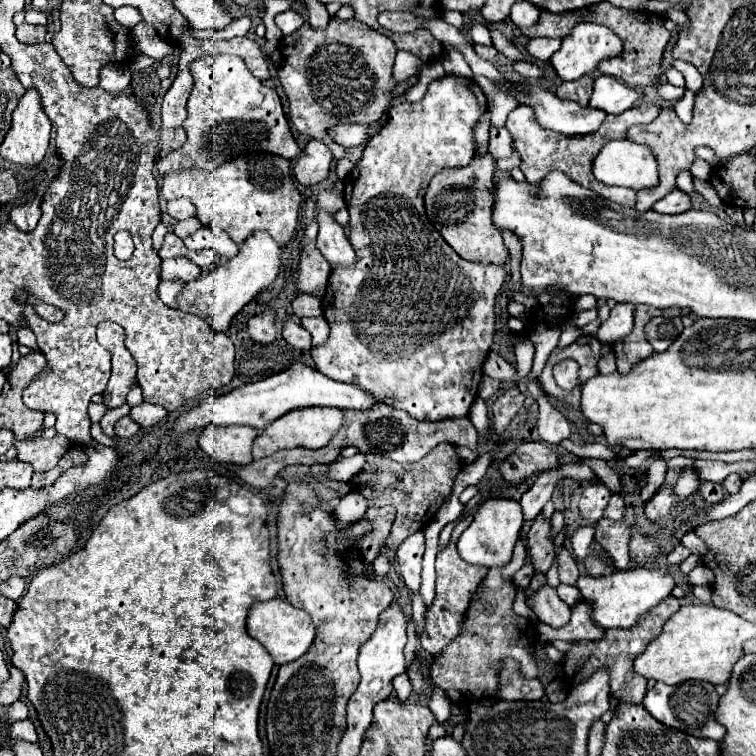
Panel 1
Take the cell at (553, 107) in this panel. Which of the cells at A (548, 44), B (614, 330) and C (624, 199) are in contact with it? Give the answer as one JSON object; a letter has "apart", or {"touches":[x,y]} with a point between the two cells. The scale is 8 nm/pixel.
{"A":"apart","B":"apart","C":{"touches":[558,131]}}

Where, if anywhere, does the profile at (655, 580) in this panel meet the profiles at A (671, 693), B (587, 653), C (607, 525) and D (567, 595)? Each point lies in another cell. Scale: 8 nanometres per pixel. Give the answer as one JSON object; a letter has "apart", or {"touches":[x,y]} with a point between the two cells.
{"A":"apart","B":{"touches":[639,617]},"C":{"touches":[623,570]},"D":{"touches":[579,590]}}

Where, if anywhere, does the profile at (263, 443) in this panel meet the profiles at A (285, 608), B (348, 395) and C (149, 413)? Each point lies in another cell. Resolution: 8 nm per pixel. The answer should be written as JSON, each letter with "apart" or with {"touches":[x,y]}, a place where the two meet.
{"A":"apart","B":{"touches":[302,407]},"C":"apart"}

